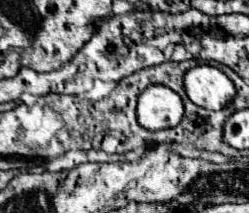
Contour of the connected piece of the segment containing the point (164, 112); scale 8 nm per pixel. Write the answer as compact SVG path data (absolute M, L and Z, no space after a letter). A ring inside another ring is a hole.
M147 86L137 98L137 120L147 130L177 126L183 118L181 98L167 86Z

